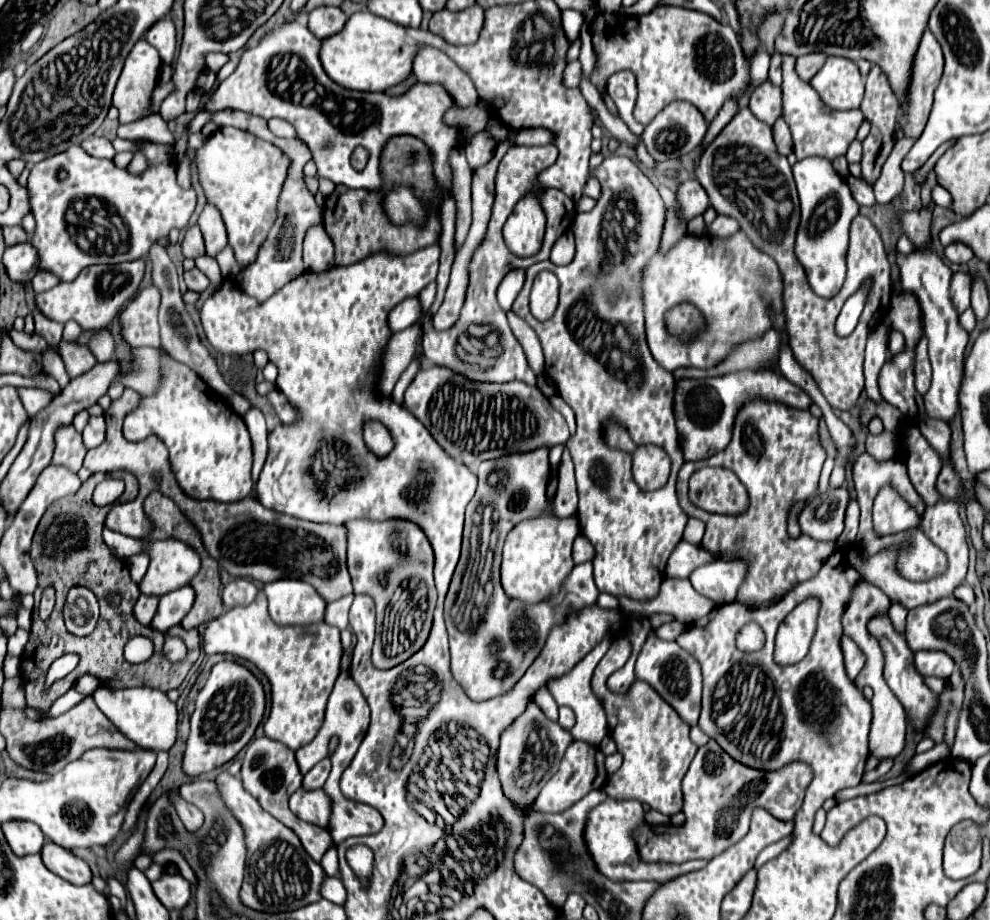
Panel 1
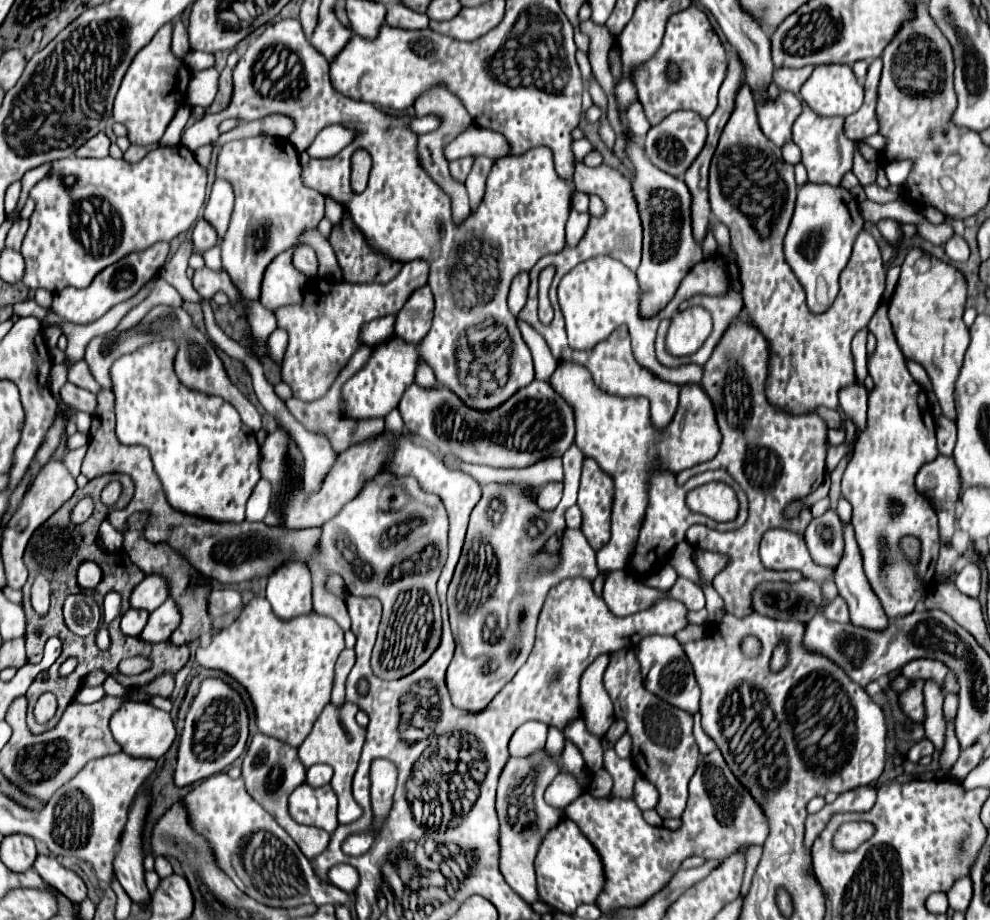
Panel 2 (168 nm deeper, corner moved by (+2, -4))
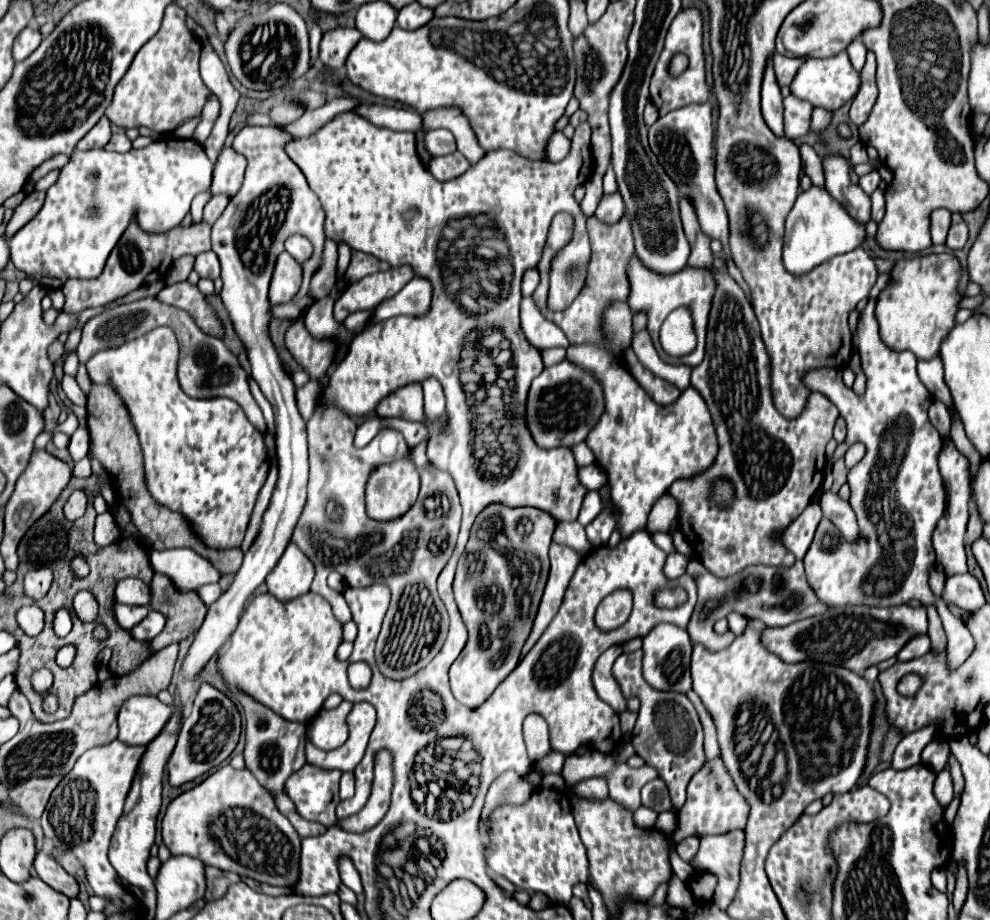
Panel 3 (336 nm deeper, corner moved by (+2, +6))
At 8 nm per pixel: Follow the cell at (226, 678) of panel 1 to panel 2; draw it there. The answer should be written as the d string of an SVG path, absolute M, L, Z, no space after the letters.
M218 678L204 680L198 696L190 706L180 736L174 784L182 788L222 772L244 752L246 740L248 740L248 712L240 694L236 694L224 680Z

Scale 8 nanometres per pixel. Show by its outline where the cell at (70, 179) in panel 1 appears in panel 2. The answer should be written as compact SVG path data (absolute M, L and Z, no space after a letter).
M182 144L160 146L158 150L148 152L136 164L114 160L110 156L100 160L72 156L52 164L54 168L50 176L40 180L30 192L30 198L36 200L36 210L30 218L30 228L20 248L26 262L22 282L30 290L44 288L58 292L66 286L90 286L98 272L118 262L126 254L134 250L146 250L160 240L170 242L174 236L188 232L188 228L196 222L206 198L206 168L202 168L194 154Z

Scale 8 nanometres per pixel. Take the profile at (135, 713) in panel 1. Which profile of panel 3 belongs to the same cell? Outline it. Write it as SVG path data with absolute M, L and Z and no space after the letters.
M132 696L122 704L118 712L118 728L120 728L118 740L130 746L138 746L138 744L146 746L160 734L160 730L166 726L170 716L172 716L172 706L162 704L156 696Z

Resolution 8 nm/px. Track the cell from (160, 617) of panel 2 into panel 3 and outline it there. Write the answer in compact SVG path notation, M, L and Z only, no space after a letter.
M150 610L150 614L138 626L134 626L130 632L136 640L152 640L154 636L158 636L158 632L162 632L164 624L166 624L166 618L160 616L158 610Z

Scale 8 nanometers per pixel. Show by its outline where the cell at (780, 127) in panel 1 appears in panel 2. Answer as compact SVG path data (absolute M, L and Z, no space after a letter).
M788 142L788 144L782 148L782 156L784 156L786 162L790 162L790 164L798 164L798 162L802 160L800 148L798 148L794 142Z

